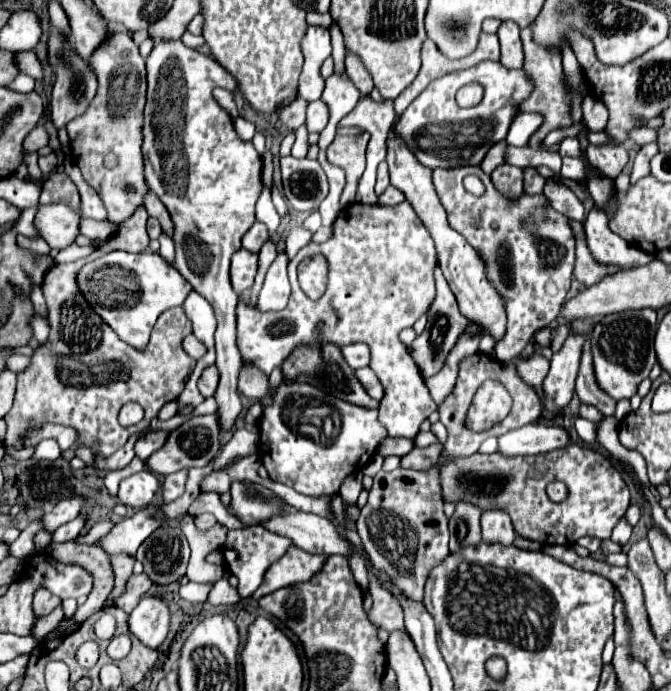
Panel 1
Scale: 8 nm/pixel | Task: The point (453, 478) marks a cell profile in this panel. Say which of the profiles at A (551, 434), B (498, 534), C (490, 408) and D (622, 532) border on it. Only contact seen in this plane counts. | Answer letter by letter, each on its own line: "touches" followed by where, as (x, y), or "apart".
A: touches (532, 455)
B: touches (507, 513)
C: apart
D: touches (614, 527)

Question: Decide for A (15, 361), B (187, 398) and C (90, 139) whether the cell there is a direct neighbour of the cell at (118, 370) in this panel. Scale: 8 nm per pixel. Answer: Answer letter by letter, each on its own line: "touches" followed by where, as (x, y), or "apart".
A: touches (27, 366)
B: touches (183, 388)
C: touches (132, 215)

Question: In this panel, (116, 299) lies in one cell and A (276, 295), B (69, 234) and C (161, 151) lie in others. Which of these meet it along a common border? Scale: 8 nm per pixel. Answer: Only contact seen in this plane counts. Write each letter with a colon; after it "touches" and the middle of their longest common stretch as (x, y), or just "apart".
A: apart
B: apart
C: touches (182, 276)

